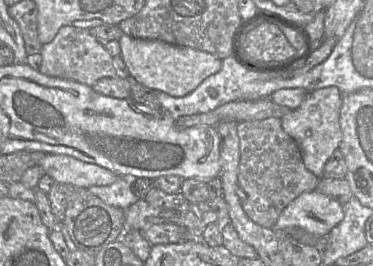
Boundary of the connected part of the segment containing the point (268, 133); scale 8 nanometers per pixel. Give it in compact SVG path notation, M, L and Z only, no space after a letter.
M280 118L239 122L237 134L240 140L238 185L247 194L242 207L253 222L273 228L284 208L302 193L315 190L320 178L306 168L296 141L284 131Z

